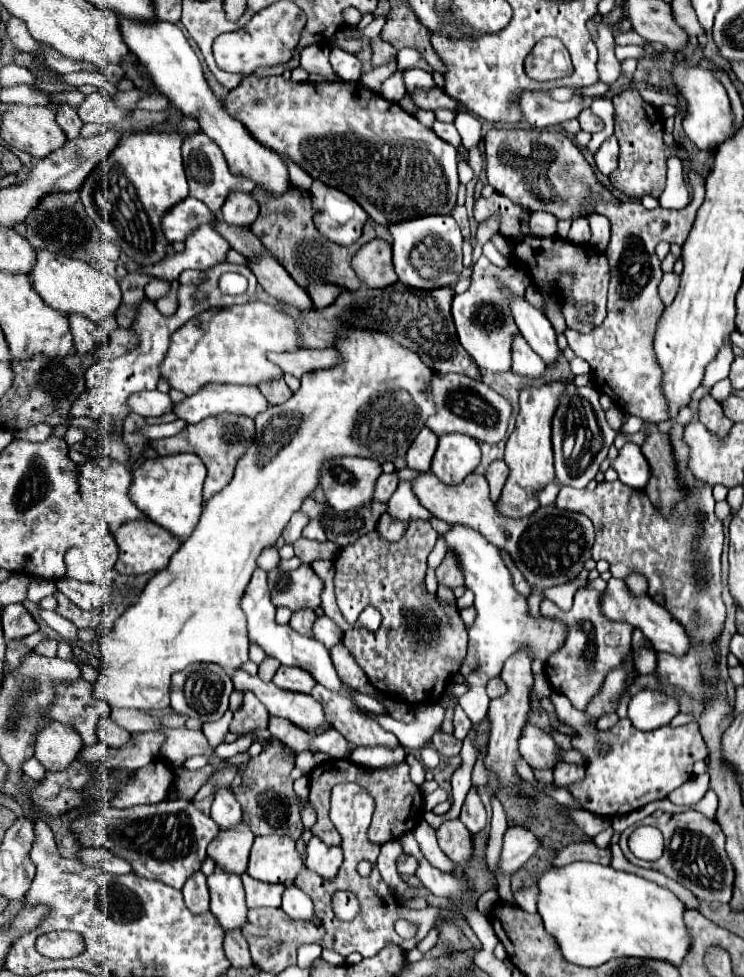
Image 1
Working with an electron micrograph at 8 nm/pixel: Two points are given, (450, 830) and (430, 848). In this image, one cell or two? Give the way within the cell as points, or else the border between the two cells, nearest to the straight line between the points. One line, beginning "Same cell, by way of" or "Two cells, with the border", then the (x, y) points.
Two cells, with the border (436, 830), (436, 838), (439, 847), (441, 848), (441, 851), (443, 851), (443, 853), (455, 865)

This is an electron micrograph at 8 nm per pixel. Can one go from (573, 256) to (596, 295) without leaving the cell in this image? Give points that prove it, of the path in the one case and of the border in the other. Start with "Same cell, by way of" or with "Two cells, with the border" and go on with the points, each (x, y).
Same cell, by way of (597, 289)

